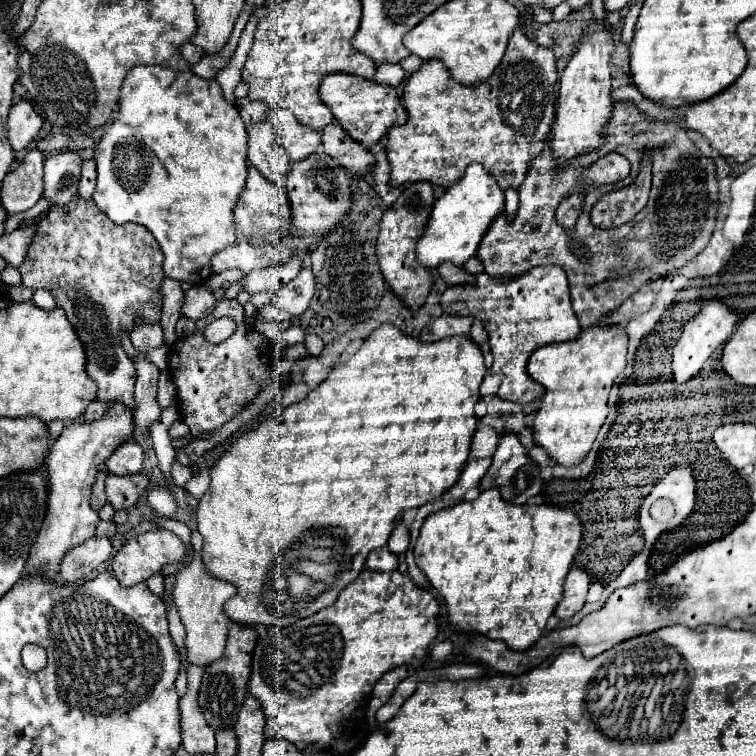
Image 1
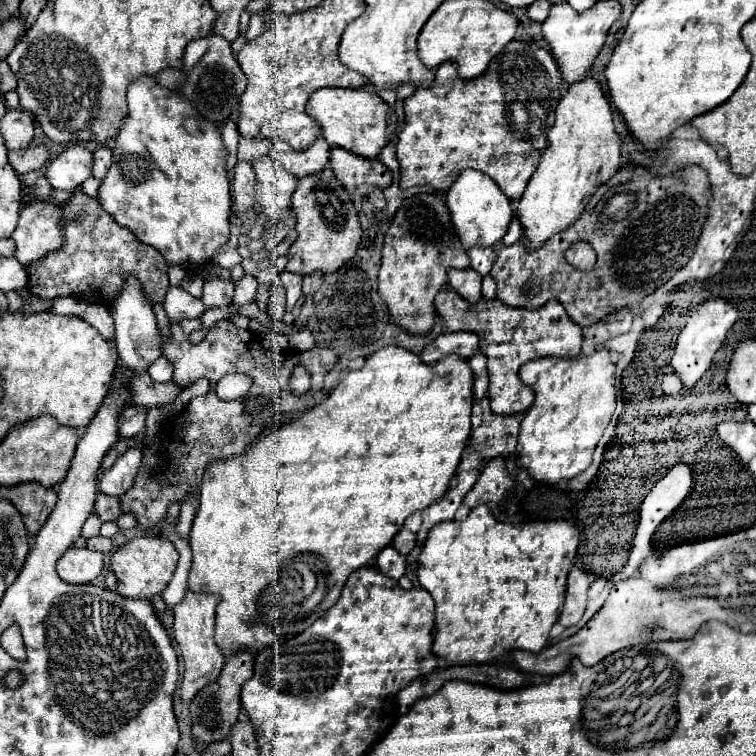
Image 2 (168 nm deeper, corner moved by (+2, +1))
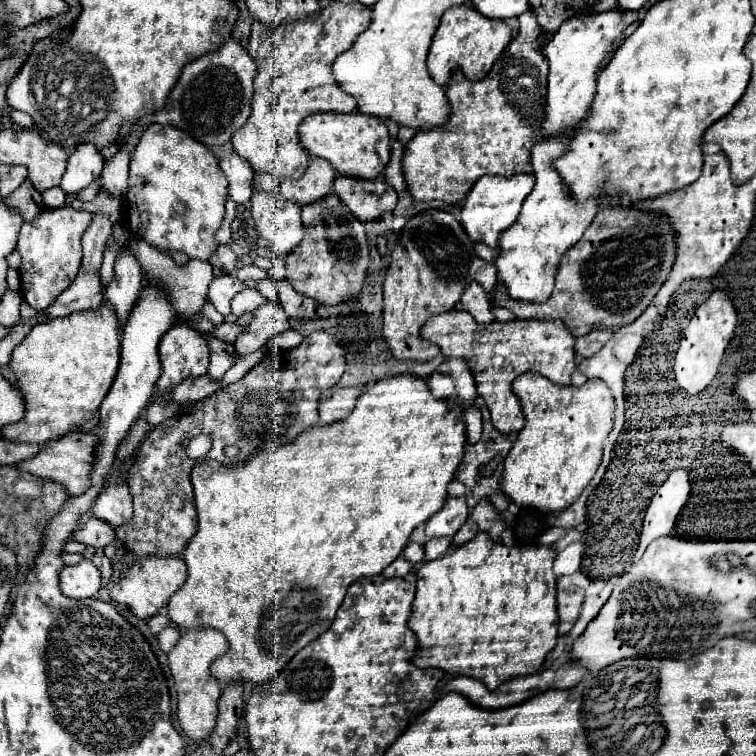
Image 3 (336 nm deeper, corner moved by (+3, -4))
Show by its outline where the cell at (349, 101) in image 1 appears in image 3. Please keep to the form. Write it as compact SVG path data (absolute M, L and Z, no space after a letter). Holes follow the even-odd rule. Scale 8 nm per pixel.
M320 112L308 116L300 124L298 136L302 148L310 156L328 160L338 176L374 180L384 172L390 160L390 134L386 124L382 124L382 120L370 120L370 116L362 116L360 112L350 114Z

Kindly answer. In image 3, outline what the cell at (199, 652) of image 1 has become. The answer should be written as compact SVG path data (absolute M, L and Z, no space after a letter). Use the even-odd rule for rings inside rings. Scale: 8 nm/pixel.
M206 628L206 630L194 630L180 636L178 644L174 646L174 652L168 654L168 666L172 672L172 678L176 682L176 694L178 694L178 722L182 730L188 734L192 742L204 742L216 724L218 714L218 698L220 698L220 682L210 674L208 666L214 658L218 658L222 652L226 652L228 640L222 632Z

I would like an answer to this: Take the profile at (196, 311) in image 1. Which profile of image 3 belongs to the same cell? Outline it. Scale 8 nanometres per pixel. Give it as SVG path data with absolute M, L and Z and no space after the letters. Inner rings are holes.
M224 274L224 276L218 276L210 282L210 288L208 288L208 298L210 302L214 304L214 308L226 316L230 314L230 302L232 298L242 292L246 288L246 284L242 280L238 280L236 276L230 276L230 274Z

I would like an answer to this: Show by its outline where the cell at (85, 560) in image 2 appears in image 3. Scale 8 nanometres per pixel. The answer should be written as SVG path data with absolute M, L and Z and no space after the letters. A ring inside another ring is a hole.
M82 560L76 566L64 566L60 572L60 588L68 598L92 598L100 588L100 572L90 560Z

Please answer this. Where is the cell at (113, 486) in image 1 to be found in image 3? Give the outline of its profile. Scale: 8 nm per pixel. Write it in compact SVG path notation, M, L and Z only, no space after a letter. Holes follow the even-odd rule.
M92 516L72 534L72 538L76 542L82 542L84 546L90 548L100 548L104 550L106 546L110 546L116 540L114 530L108 524L102 524L100 520L94 520Z

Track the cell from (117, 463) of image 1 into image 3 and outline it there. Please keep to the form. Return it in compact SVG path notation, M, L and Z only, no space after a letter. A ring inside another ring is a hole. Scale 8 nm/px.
M118 472L114 478L110 478L108 486L98 494L92 514L98 520L108 522L112 528L118 528L132 518L132 496L128 490L126 474Z

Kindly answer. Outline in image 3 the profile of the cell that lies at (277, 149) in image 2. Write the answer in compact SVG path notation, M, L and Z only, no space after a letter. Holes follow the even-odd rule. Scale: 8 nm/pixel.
M312 158L308 164L308 170L298 180L280 180L282 196L288 202L294 202L298 206L306 206L312 202L318 202L326 198L332 192L332 184L336 180L336 172L326 164L326 160Z

